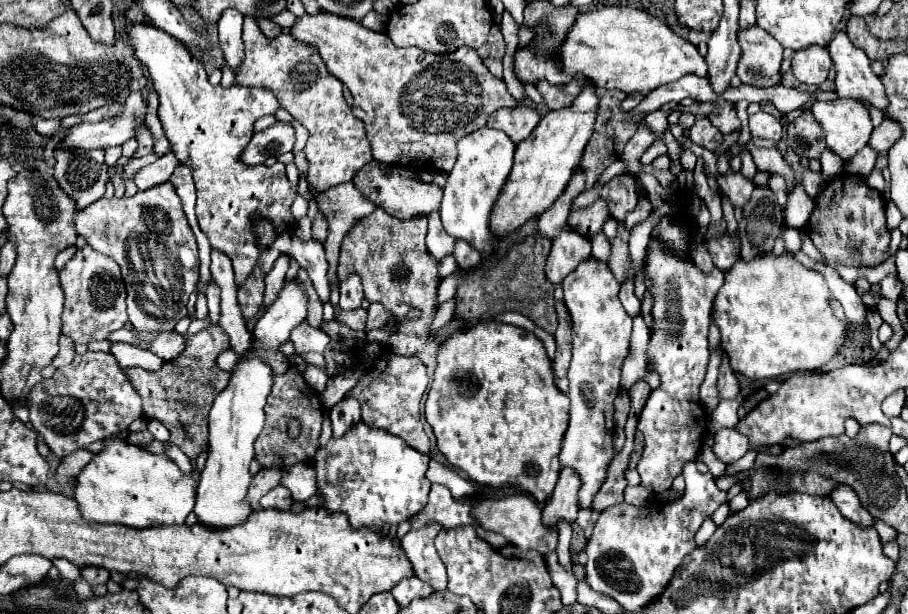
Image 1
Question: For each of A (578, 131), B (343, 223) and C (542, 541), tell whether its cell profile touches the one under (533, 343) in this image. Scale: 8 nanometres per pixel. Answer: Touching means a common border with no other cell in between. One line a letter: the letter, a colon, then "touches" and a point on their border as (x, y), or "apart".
A: apart
B: apart
C: touches (531, 497)

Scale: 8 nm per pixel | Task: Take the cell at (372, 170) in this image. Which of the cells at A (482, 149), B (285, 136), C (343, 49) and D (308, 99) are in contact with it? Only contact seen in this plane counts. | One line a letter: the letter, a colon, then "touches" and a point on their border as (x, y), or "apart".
A: touches (441, 199)
B: apart
C: touches (394, 165)
D: touches (360, 169)

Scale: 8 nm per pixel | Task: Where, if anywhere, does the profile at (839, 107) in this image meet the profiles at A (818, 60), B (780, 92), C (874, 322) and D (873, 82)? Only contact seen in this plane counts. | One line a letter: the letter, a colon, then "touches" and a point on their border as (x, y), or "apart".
A: apart
B: touches (826, 101)
C: apart
D: touches (851, 99)

